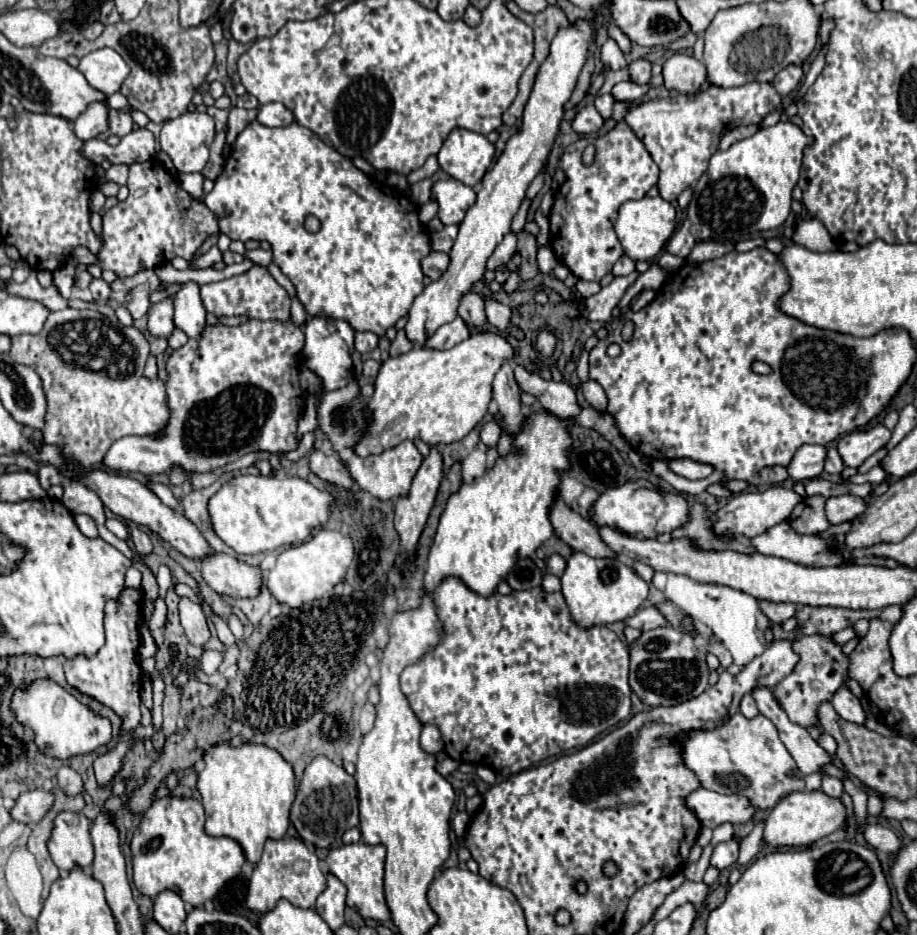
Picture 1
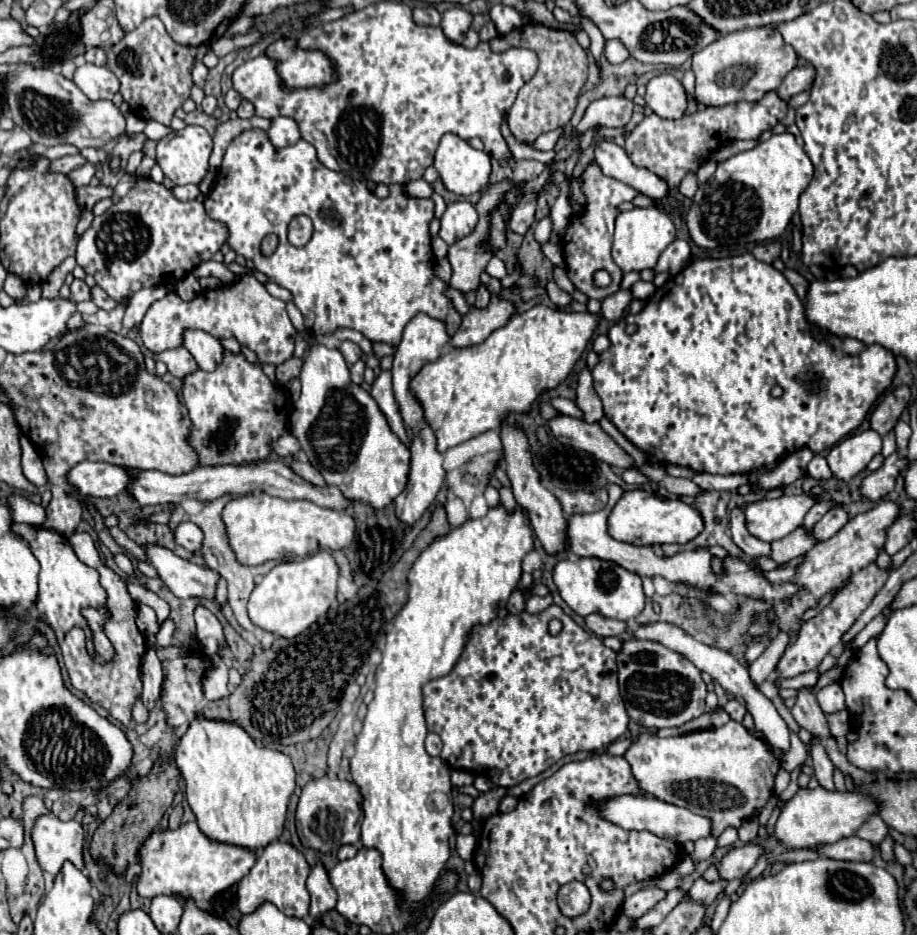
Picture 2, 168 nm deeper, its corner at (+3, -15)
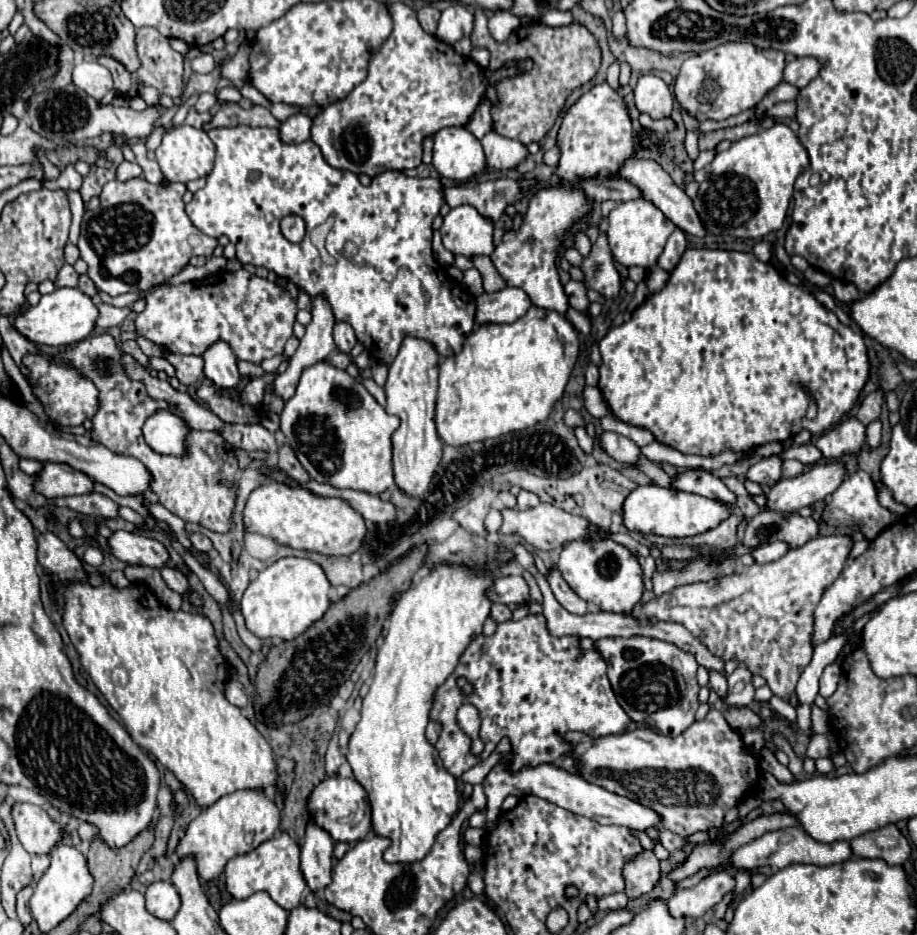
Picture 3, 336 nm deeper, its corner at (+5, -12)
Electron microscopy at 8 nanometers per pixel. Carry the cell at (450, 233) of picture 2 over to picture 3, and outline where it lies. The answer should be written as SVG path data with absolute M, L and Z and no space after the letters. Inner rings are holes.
M462 204L452 208L444 216L444 224L440 228L444 248L452 254L490 256L494 252L492 244L492 222L478 214L478 210L470 204Z

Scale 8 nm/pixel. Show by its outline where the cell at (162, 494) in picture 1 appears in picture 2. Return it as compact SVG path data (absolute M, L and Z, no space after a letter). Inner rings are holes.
M194 523L178 525L174 529L174 537L176 537L176 543L182 545L184 549L188 549L190 553L198 553L200 551L200 543L204 541L204 533Z

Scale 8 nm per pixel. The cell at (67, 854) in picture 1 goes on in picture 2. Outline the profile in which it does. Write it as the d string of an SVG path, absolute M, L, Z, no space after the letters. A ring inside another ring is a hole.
M52 813L40 815L32 829L32 841L36 859L48 873L56 875L64 861L72 861L78 869L84 869L84 829L76 819L60 821Z

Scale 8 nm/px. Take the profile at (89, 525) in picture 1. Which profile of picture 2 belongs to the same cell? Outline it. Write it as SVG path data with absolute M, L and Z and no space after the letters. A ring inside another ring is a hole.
M74 533L68 541L74 547L78 559L82 559L82 561L86 559L88 565L90 565L90 561L92 561L92 565L94 565L94 561L98 561L98 565L94 565L94 567L100 573L100 585L104 587L104 591L108 595L108 609L110 609L110 619L108 619L104 631L106 631L108 639L114 645L116 657L114 657L112 663L106 663L106 665L96 663L86 651L86 635L84 635L84 631L80 631L80 627L74 627L72 631L66 633L66 639L62 643L64 663L66 663L66 669L68 669L70 681L78 691L86 693L94 703L100 703L104 709L108 709L112 717L116 717L118 721L128 725L132 721L130 719L132 703L136 701L136 697L142 691L140 663L142 663L142 655L146 653L144 635L138 631L138 627L134 623L134 619L136 619L136 603L128 595L126 585L122 583L120 575L116 575L112 569L108 569L104 563L100 563L100 559L90 559L90 553L98 553L98 551L96 551L94 541L92 541L92 537L88 533Z

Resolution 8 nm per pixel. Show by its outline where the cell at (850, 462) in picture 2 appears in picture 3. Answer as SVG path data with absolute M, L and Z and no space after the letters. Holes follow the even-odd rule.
M844 420L836 424L830 432L822 434L816 440L816 448L824 454L828 460L840 460L844 456L854 456L864 448L866 442L866 426L856 420Z

